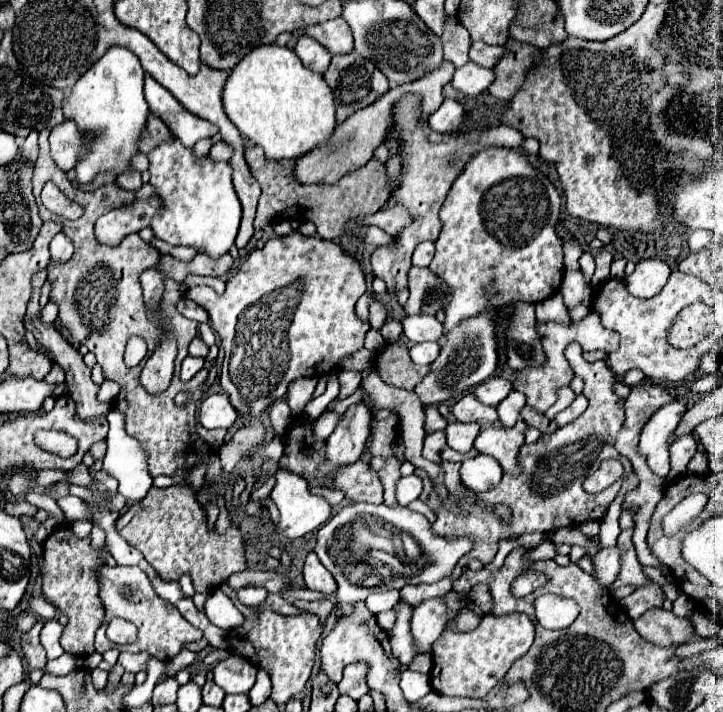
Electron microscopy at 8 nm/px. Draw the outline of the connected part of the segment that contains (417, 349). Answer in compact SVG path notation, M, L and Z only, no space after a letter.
M422 342L410 348L410 356L414 364L432 364L440 354L440 342Z

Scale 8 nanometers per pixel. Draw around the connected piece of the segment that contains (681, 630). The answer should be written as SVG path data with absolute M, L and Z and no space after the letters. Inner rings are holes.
M662 608L650 610L634 620L634 628L638 630L638 634L642 634L642 638L658 646L680 646L694 638L694 628L690 620L678 618Z

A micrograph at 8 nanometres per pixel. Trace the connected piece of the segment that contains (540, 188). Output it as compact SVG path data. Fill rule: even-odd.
M486 148L472 156L458 180L454 180L442 210L442 232L436 240L436 256L428 266L432 274L442 278L452 294L446 306L446 320L442 336L446 336L460 322L486 312L490 306L506 306L512 302L538 304L552 296L562 282L562 240L554 226L560 212L560 194L550 180L538 172L524 154L512 148Z

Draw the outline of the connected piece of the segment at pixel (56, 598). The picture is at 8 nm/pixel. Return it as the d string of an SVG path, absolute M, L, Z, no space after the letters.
M68 522L60 524L44 542L44 566L42 566L42 582L44 582L44 596L52 602L66 618L68 624L64 626L62 634L62 648L74 656L86 658L94 652L94 632L104 620L104 608L98 598L98 582L96 572L104 564L102 552L96 552L90 546L90 538L80 540L74 536Z

